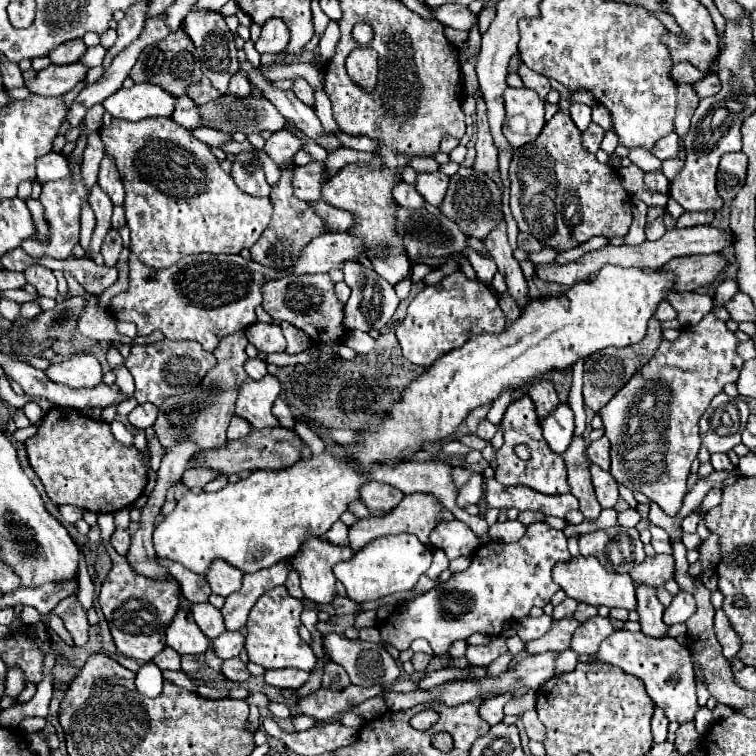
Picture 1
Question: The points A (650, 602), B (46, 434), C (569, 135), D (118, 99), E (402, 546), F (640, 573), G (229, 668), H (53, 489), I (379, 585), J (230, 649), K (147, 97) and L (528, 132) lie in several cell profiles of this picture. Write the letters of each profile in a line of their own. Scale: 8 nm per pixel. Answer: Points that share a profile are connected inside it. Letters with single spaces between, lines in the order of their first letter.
A
B H
C
D K
E I
F
G
J
L

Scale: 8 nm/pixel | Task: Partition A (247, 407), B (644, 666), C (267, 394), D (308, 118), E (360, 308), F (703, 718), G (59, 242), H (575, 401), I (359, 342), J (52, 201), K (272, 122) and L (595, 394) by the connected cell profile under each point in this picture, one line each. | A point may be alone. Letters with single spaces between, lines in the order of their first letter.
A C
B
D
E
F
G J
H
I
K
L

